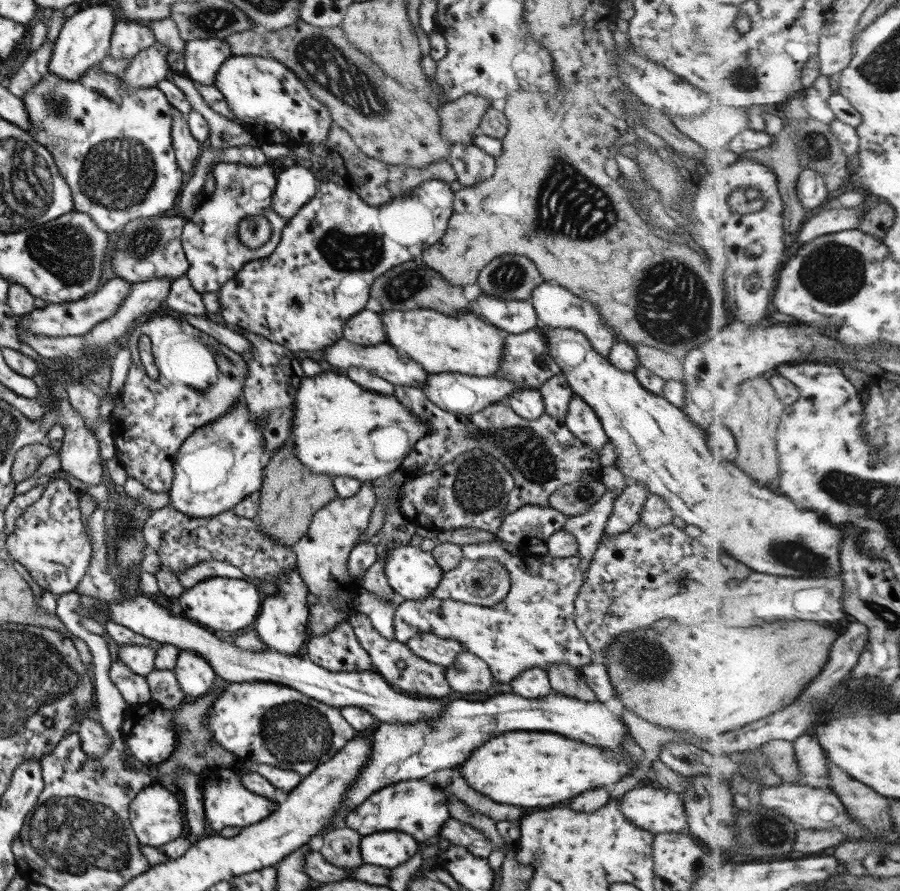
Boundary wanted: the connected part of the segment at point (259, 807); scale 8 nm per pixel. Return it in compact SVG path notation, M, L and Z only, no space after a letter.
M229 768L205 769L198 778L198 790L203 798L203 814L207 826L220 831L227 826L245 828L255 824L269 816L277 803L273 800L258 796L245 789L240 778L234 775Z

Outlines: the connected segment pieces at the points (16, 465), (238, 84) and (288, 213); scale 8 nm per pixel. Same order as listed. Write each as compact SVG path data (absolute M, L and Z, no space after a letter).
M44 442L22 446L12 459L11 478L16 484L20 480L33 475L45 455L59 456L59 450L49 448Z
M229 55L219 64L213 86L223 94L227 108L242 127L255 128L263 132L265 144L291 147L297 143L325 144L327 131L331 127L331 118L327 108L315 100L301 80L277 60L267 56Z
M291 161L286 163L283 169L276 174L275 188L271 197L271 208L277 216L283 219L291 218L299 208L303 206L313 195L319 180L311 173L311 168L301 162Z

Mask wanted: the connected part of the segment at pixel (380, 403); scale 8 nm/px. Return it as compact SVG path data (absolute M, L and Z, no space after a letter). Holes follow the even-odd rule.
M325 371L311 378L303 377L295 391L293 399L293 427L289 437L295 446L295 458L315 474L327 474L329 477L349 476L359 480L375 482L399 468L403 457L409 453L415 441L427 433L427 424L423 418L413 416L403 404L389 394L377 394L354 384L343 373ZM379 430L379 448L375 448L373 434Z

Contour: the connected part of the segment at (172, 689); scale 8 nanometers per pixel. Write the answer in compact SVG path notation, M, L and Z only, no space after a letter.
M152 670L145 675L150 692L150 703L170 710L185 696L179 688L173 670Z

